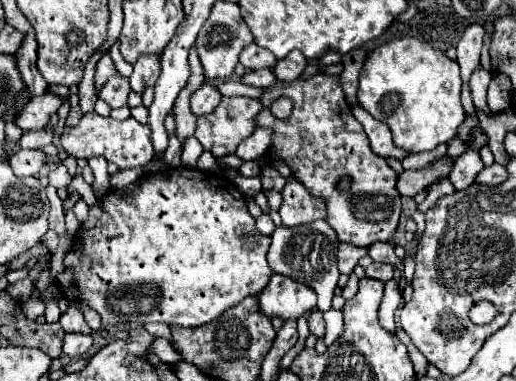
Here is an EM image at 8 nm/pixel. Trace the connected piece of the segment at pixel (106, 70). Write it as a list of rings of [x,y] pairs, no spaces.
[[[104,54],[104,58],[102,58],[102,60],[98,62],[98,66],[96,66],[96,76],[94,76],[94,88],[96,88],[96,92],[102,90],[102,86],[106,84],[106,80],[108,80],[114,72],[116,72],[116,68],[114,68],[114,62],[112,62],[110,54]]]

